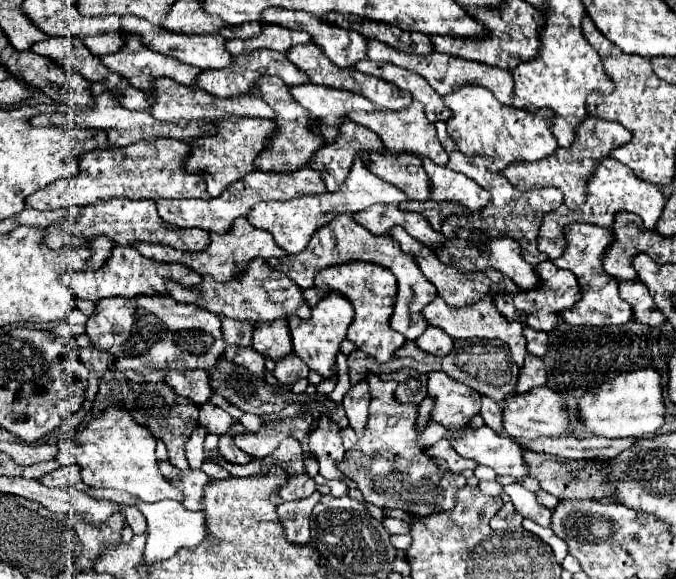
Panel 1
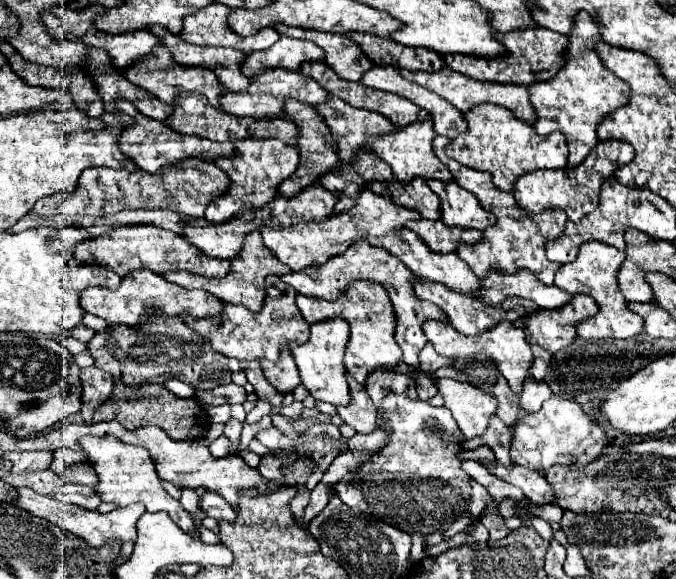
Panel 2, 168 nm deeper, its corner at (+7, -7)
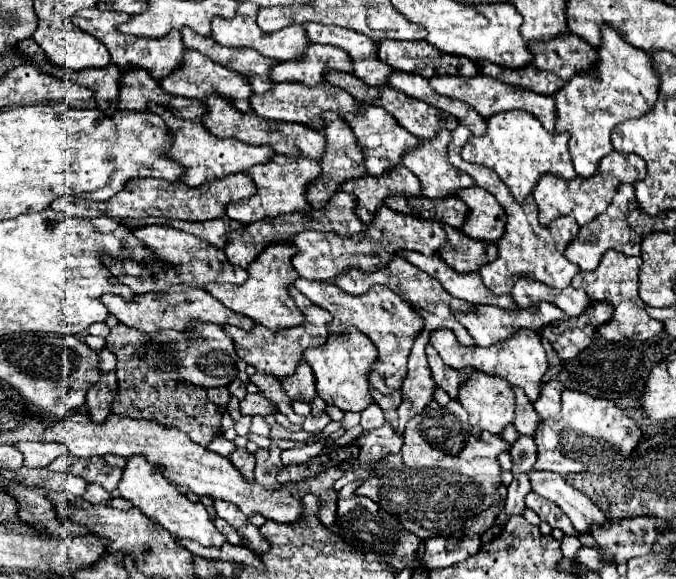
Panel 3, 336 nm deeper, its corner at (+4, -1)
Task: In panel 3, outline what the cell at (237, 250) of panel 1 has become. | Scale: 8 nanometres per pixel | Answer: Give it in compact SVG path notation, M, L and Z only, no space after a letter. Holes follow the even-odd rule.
M271 244L267 246L247 268L249 278L247 284L233 286L233 284L207 284L207 292L223 302L233 312L245 314L257 324L265 326L271 332L281 332L287 328L303 326L305 316L299 312L295 302L289 296L289 286L299 278L295 268L291 266L291 258L295 256L295 244Z

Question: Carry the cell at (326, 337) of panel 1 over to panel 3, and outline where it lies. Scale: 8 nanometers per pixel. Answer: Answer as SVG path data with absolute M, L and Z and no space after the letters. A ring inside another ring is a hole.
M349 330L347 336L331 334L329 340L319 348L309 348L305 352L305 362L313 368L317 378L317 394L331 406L337 406L343 412L363 412L367 406L375 404L369 392L369 372L375 366L377 352L357 330Z

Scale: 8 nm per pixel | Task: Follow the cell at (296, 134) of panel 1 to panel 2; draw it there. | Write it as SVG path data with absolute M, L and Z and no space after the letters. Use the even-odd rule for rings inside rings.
M288 98L288 102L284 102L284 116L288 116L298 128L296 150L300 150L300 166L296 168L296 174L292 174L292 178L286 178L284 182L280 182L280 196L294 196L302 188L314 184L320 178L320 174L324 174L326 170L340 166L340 160L338 160L338 152L336 152L336 140L328 132L328 126L324 124L322 116L318 116L312 110L312 106L304 104L304 102L296 102L294 98Z

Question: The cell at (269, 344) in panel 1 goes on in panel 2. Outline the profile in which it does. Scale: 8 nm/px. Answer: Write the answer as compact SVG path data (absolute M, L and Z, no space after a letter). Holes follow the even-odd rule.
M288 346L280 350L280 362L264 362L262 358L260 366L262 366L266 380L272 386L276 386L280 392L288 392L300 384L300 376L298 376L298 370L296 370L296 364Z

